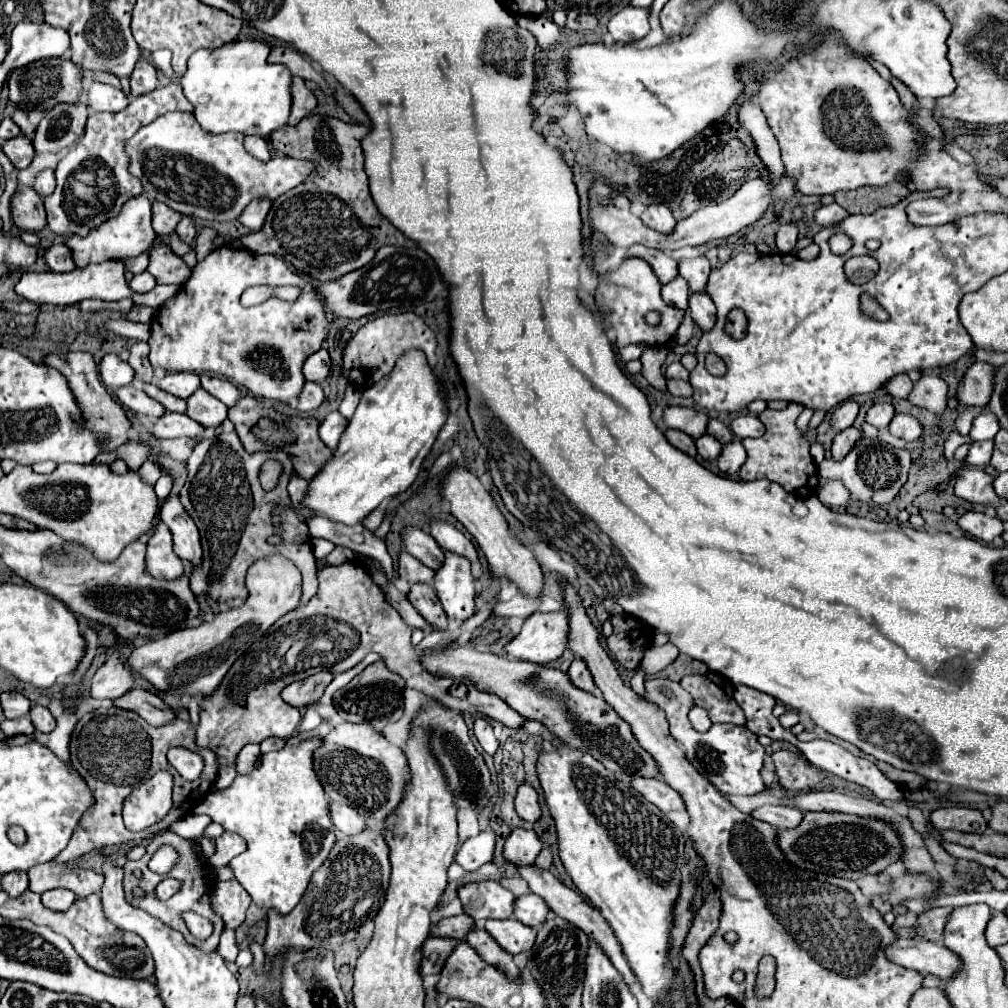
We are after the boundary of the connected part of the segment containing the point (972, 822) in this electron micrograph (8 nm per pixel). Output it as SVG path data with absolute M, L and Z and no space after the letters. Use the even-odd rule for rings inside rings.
M947 807L947 809L935 809L931 813L931 823L937 831L945 829L957 829L963 833L983 833L987 829L987 823L977 809L967 807Z

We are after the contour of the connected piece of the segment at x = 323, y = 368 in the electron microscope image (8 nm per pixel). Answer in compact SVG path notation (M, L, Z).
M321 347L319 351L315 351L313 355L307 357L307 361L303 365L303 375L305 375L307 381L319 383L329 375L329 365L331 365L329 353L327 353L325 347Z

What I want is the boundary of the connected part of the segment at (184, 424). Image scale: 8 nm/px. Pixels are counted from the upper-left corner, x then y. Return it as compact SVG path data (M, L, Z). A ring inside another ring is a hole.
M165 411L165 415L153 425L151 433L157 439L175 439L175 437L198 439L199 433L201 433L201 425L195 423L193 419L189 419L183 413L169 413L169 411Z

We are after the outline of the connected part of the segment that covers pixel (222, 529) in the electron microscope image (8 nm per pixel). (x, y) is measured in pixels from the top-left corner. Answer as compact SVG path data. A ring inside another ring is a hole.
M229 435L227 439L215 439L215 441L201 441L195 445L191 457L187 459L187 481L179 491L181 503L195 519L195 525L201 533L201 547L203 557L201 565L195 565L191 571L191 591L195 595L209 595L215 603L225 603L231 599L247 599L247 587L245 587L245 573L247 569L267 555L285 555L303 575L303 593L301 593L301 605L305 605L315 593L317 593L317 565L311 551L311 541L307 535L307 525L297 517L295 511L285 511L281 515L281 531L273 531L273 525L269 523L271 511L275 503L281 503L289 507L291 499L287 495L287 481L293 471L293 465L289 457L283 451L271 451L271 453L247 453L239 445L237 435ZM265 461L279 461L283 465L279 483L271 491L263 491L259 483L261 465ZM273 533L281 533L285 543L279 547L273 547L267 543L267 537Z

